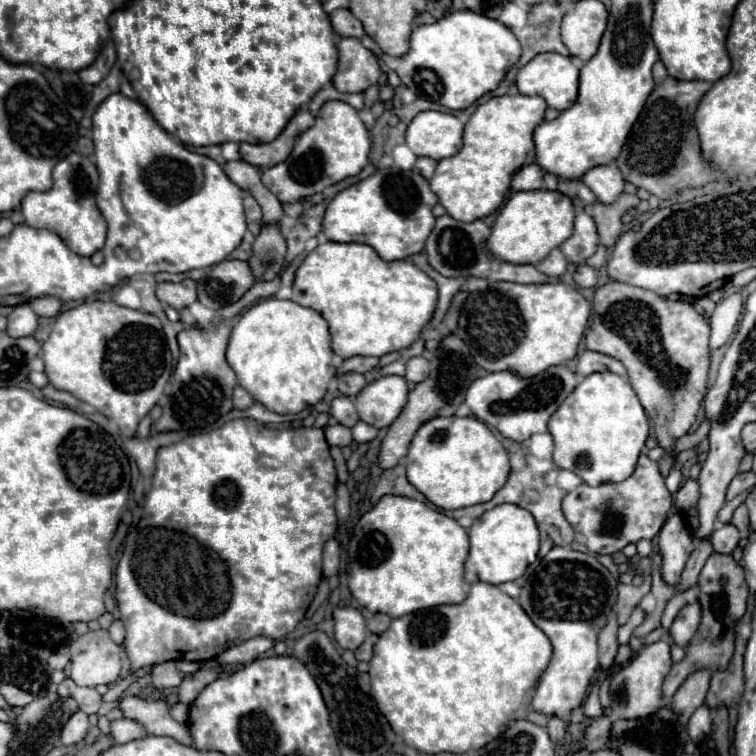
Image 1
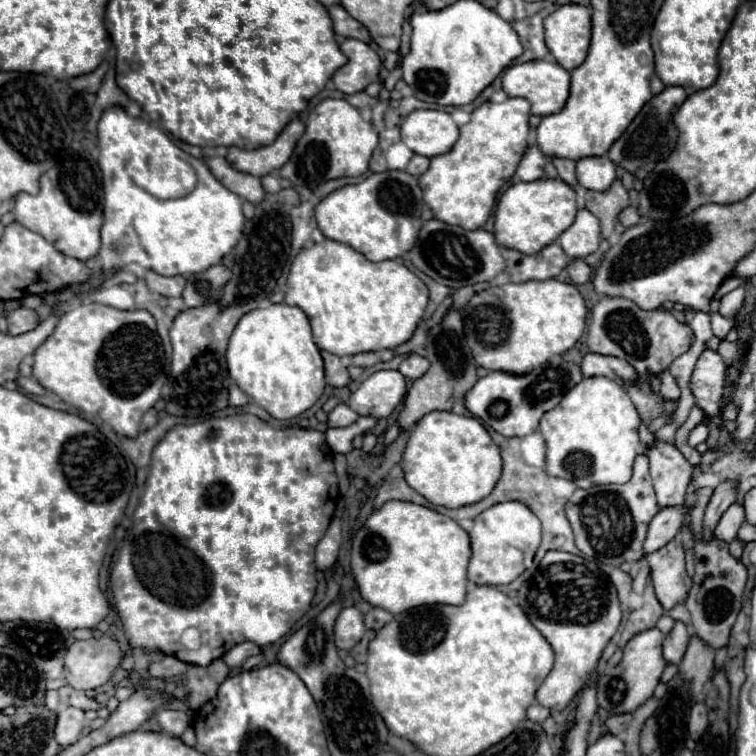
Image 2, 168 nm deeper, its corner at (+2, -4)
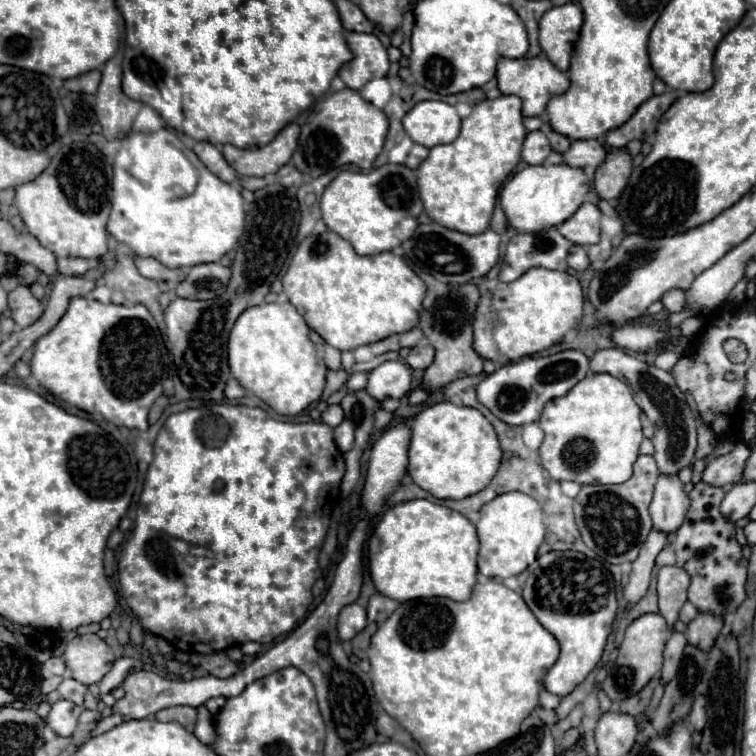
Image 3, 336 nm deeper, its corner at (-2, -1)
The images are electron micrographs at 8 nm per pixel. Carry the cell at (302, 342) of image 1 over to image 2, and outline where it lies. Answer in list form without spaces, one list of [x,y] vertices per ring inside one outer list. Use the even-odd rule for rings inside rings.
[[[286,303],[246,313],[228,343],[228,373],[234,383],[276,419],[292,419],[310,409],[324,393],[324,361],[312,339],[306,313]]]

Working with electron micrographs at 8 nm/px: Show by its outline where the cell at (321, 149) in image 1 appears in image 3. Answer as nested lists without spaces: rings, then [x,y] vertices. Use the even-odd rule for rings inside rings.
[[[342,88],[338,92],[326,94],[312,110],[308,124],[302,126],[298,150],[292,156],[292,164],[316,178],[332,168],[344,164],[356,164],[358,168],[370,168],[376,156],[382,152],[384,140],[388,134],[388,118],[386,114],[364,100],[356,90]]]

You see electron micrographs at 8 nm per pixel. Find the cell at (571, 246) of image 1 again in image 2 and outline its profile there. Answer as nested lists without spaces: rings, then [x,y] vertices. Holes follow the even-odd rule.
[[[580,209],[576,221],[560,235],[558,241],[570,259],[586,259],[590,253],[598,251],[602,241],[600,225],[588,209]]]

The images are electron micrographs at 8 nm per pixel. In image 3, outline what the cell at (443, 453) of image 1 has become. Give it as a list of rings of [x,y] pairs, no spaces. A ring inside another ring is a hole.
[[[438,402],[424,408],[412,420],[408,456],[408,474],[422,490],[434,498],[462,500],[488,486],[500,466],[502,450],[492,424],[482,412],[468,406],[454,406],[452,402]]]

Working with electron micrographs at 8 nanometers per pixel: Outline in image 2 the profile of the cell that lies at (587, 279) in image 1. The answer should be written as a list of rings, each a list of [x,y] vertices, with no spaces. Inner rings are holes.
[[[574,259],[568,265],[568,275],[570,275],[572,283],[582,285],[582,283],[586,283],[586,281],[592,279],[592,267],[588,267],[582,259]]]

